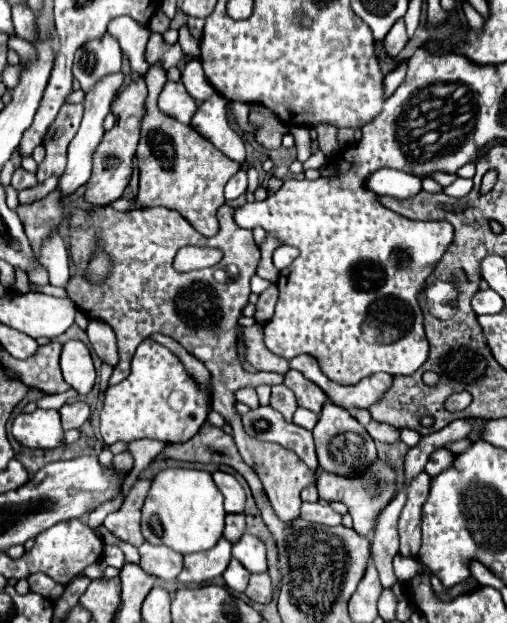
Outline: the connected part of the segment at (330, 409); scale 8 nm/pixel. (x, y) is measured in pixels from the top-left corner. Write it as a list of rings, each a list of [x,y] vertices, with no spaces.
[[[328,401],[320,411],[320,419],[314,427],[314,441],[320,469],[328,473],[360,475],[360,471],[366,471],[368,465],[378,457],[374,441],[366,433],[366,429],[356,419],[352,419],[352,415],[346,409],[338,407],[332,401]]]

